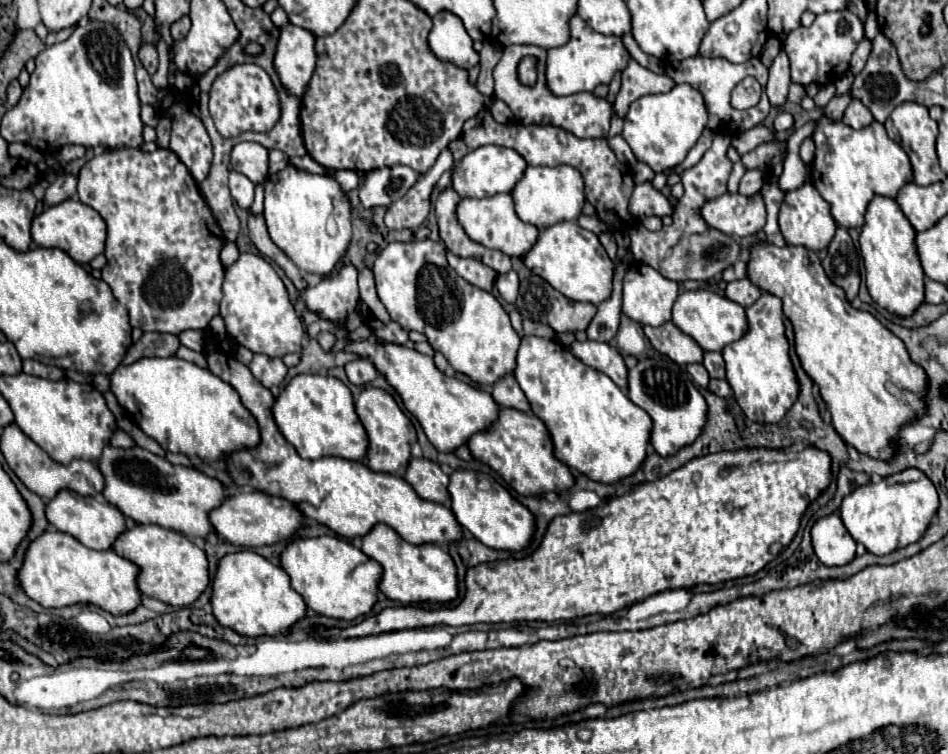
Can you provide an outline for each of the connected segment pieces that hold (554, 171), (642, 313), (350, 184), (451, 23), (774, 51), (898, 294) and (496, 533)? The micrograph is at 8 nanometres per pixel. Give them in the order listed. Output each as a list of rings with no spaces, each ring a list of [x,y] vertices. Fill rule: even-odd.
[[[529,166],[521,182],[513,188],[513,202],[517,216],[537,228],[547,228],[557,222],[575,222],[585,204],[585,182],[573,166]]]
[[[633,262],[623,278],[623,312],[639,322],[649,326],[661,326],[671,320],[671,308],[679,296],[679,284],[673,280],[663,278],[655,268],[649,268],[647,264]]]
[[[337,170],[333,172],[333,176],[341,184],[341,188],[345,188],[345,192],[357,188],[359,184],[359,172],[353,172],[353,170]]]
[[[441,10],[433,18],[433,28],[427,36],[427,46],[441,62],[455,64],[457,68],[471,70],[479,62],[479,54],[473,48],[473,40],[467,34],[459,16]]]
[[[769,34],[767,42],[763,46],[763,52],[761,52],[761,62],[769,68],[773,64],[773,60],[775,60],[775,56],[779,54],[779,50],[781,50],[781,40],[775,34]]]
[[[875,196],[865,214],[865,226],[859,236],[865,264],[865,282],[871,298],[893,316],[911,316],[925,300],[925,274],[915,246],[915,228],[901,212],[899,204],[885,196]]]
[[[457,470],[451,474],[449,494],[451,494],[451,510],[455,512],[459,524],[467,528],[479,542],[495,550],[519,552],[529,548],[531,538],[535,534],[535,516],[515,500],[507,488],[503,488],[495,478],[485,478],[485,488],[481,488],[483,476],[473,470]]]

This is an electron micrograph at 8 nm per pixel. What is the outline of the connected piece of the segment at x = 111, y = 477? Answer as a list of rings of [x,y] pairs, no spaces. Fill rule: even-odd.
[[[107,446],[97,460],[97,466],[107,482],[103,490],[105,500],[117,506],[127,518],[139,524],[157,524],[189,538],[205,538],[215,532],[209,522],[209,512],[227,500],[219,480],[209,478],[195,468],[171,466],[165,458],[139,446],[129,450]]]

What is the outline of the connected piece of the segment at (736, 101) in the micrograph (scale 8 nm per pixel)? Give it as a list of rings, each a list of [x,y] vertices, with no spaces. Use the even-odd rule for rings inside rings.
[[[747,76],[745,80],[741,80],[733,92],[731,92],[731,106],[737,110],[745,110],[757,104],[757,100],[761,98],[761,86],[757,80],[753,80],[753,76]]]

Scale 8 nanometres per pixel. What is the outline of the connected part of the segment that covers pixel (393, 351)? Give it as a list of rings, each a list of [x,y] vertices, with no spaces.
[[[375,336],[365,342],[349,344],[345,350],[367,356],[375,368],[385,374],[389,384],[399,392],[405,408],[419,420],[429,442],[439,452],[455,452],[459,446],[467,444],[469,438],[477,432],[485,432],[499,418],[501,406],[485,390],[473,388],[457,378],[447,378],[437,370],[431,356],[419,354],[413,348],[385,342],[381,344]]]

